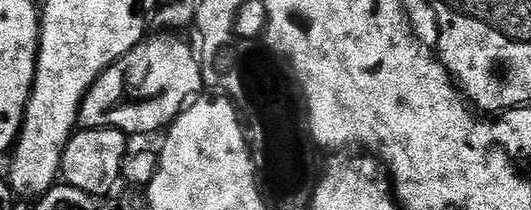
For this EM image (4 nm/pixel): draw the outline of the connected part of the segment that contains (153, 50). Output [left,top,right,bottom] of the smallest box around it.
[79,31,203,136]

